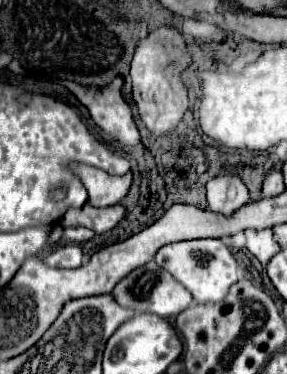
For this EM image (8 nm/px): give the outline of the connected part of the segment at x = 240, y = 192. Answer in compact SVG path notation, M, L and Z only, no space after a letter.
M220 176L206 184L208 190L208 210L222 216L232 216L242 206L250 202L248 188L238 176Z

